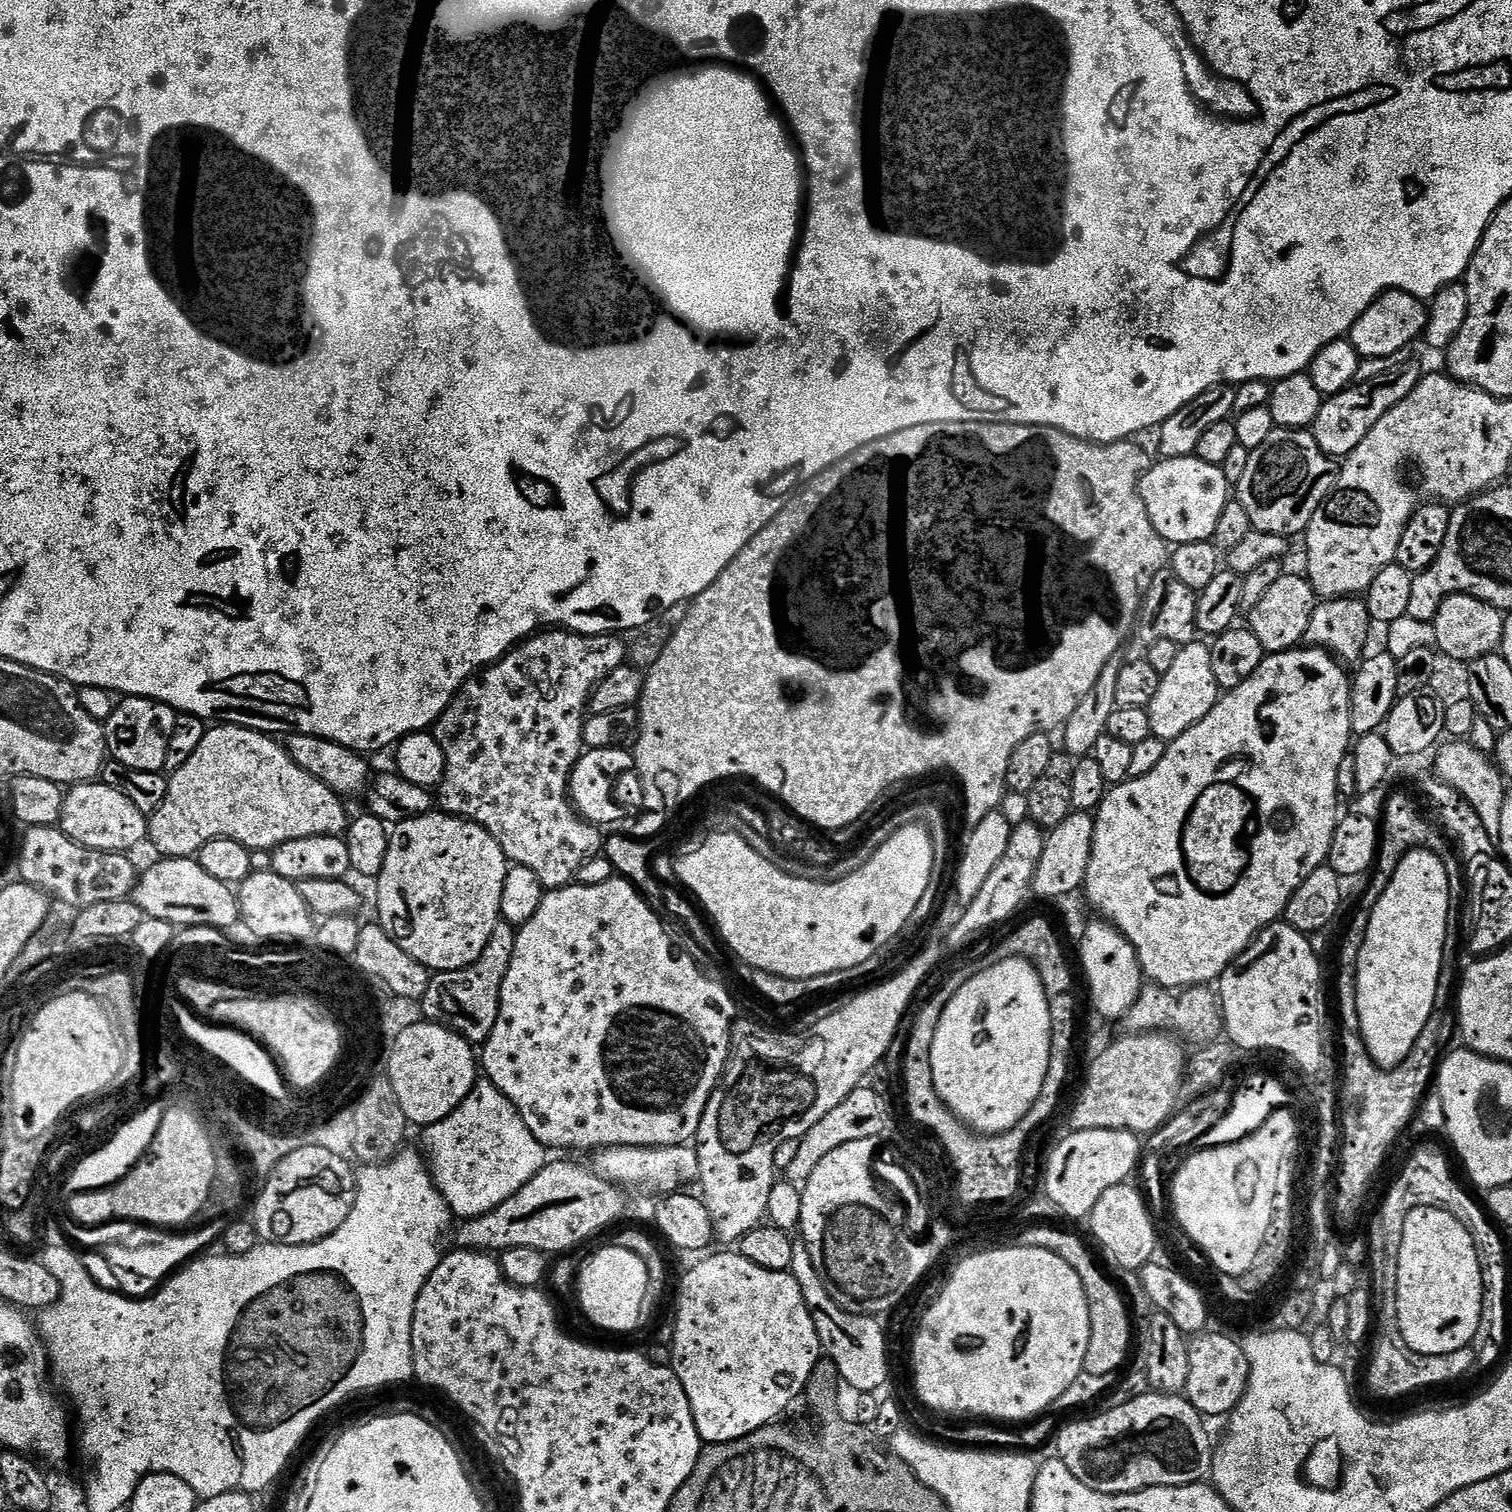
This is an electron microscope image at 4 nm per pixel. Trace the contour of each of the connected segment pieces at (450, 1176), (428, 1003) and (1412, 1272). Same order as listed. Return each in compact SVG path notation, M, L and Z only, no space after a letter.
M487 1078L479 1079L470 1095L450 1115L427 1125L421 1132L422 1144L430 1152L428 1162L436 1188L443 1194L453 1215L460 1220L480 1217L496 1209L534 1178L548 1162L547 1149L531 1134L513 1103Z
M500 919L486 942L486 950L470 966L437 972L428 981L424 999L419 1001L425 1021L441 1024L444 1028L457 1032L473 1046L483 1045L498 1022L498 1010L502 998L502 984L506 979L506 970L510 970L510 958L514 958L514 942L517 929Z
M1416 1208L1404 1223L1399 1262L1398 1286L1394 1293L1398 1314L1394 1319L1400 1325L1400 1333L1408 1347L1425 1358L1451 1358L1458 1350L1469 1347L1473 1343L1472 1339L1480 1332L1484 1316L1486 1320L1486 1297L1484 1267L1480 1264L1476 1239L1468 1227L1458 1217L1440 1208Z

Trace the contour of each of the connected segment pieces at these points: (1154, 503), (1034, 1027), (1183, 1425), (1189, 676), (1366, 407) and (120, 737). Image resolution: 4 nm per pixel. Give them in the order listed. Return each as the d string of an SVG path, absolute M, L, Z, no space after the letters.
M1195 454L1169 460L1161 459L1159 463L1153 463L1140 477L1140 502L1152 523L1152 529L1172 546L1211 541L1218 518L1230 499L1230 485L1223 476L1221 465L1211 465L1210 462L1200 460Z
M1011 956L1008 960L997 960L989 965L977 976L969 975L954 998L950 998L942 1022L938 1022L938 1030L934 1030L930 1066L934 1086L948 1109L973 1133L991 1138L1021 1124L1036 1105L1038 1094L1042 1094L1052 1049L1052 1006L1036 967L1028 960Z
M1153 1390L1146 1392L1145 1396L1136 1396L1133 1400L1128 1400L1125 1404L1120 1404L1117 1408L1102 1413L1101 1416L1092 1416L1089 1420L1078 1421L1077 1424L1068 1424L1061 1430L1060 1437L1056 1440L1055 1455L1070 1470L1070 1474L1074 1474L1074 1478L1078 1478L1078 1482L1090 1486L1090 1490L1101 1492L1107 1496L1117 1496L1118 1494L1141 1492L1147 1488L1177 1488L1187 1484L1198 1484L1209 1479L1214 1459L1214 1440L1212 1444L1211 1438L1208 1437L1208 1428L1204 1425L1207 1424L1205 1417L1201 1416L1199 1410L1183 1395L1165 1395L1163 1392Z
M1207 643L1186 644L1178 650L1178 658L1170 665L1170 670L1161 676L1158 694L1154 702L1147 706L1150 714L1150 730L1160 740L1171 742L1177 740L1190 726L1202 722L1210 710L1214 710L1222 690L1214 678L1214 665L1210 663L1210 647Z
M1409 358L1402 366L1394 366L1394 370L1386 370L1378 378L1361 384L1353 383L1352 387L1339 392L1337 396L1327 397L1320 413L1310 429L1312 437L1318 442L1318 446L1326 455L1333 458L1346 458L1370 434L1373 426L1382 419L1414 386L1418 386L1422 369L1415 364L1415 359Z
M129 696L117 703L114 714L104 724L104 733L108 739L108 751L111 759L122 762L134 770L164 772L166 750L170 750L170 738L174 734L175 708L148 700L144 696Z

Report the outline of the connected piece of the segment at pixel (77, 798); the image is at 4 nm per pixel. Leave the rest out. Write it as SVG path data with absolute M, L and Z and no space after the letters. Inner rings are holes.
M89 782L73 784L67 789L58 826L71 840L82 846L93 848L99 852L128 854L133 851L131 848L138 847L142 842L145 843L148 834L148 821L149 817L144 816L142 810L138 810L138 806L134 806L134 802L130 802L130 798L126 798L126 794L118 794L118 790L114 790L102 782Z

